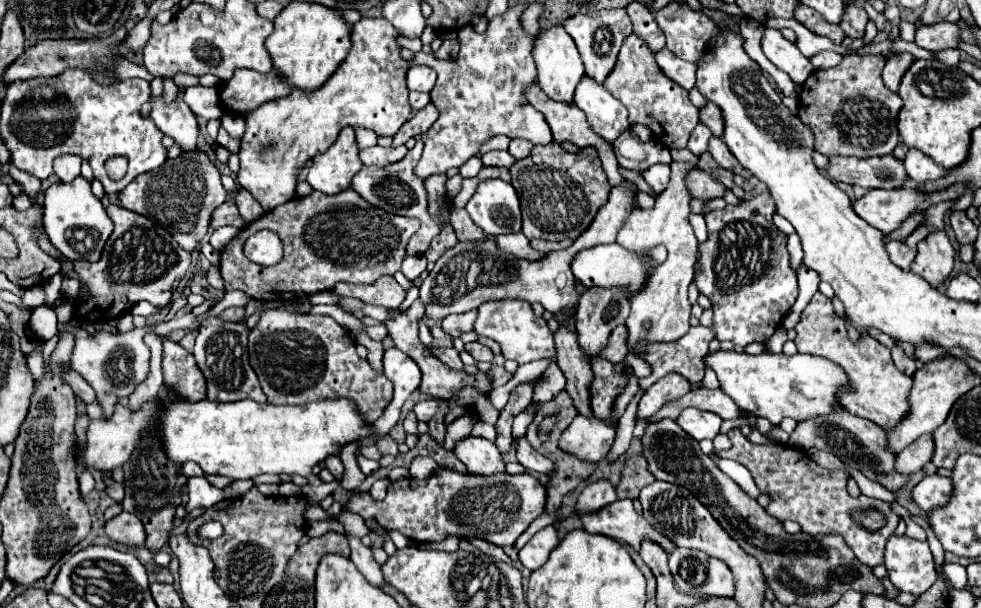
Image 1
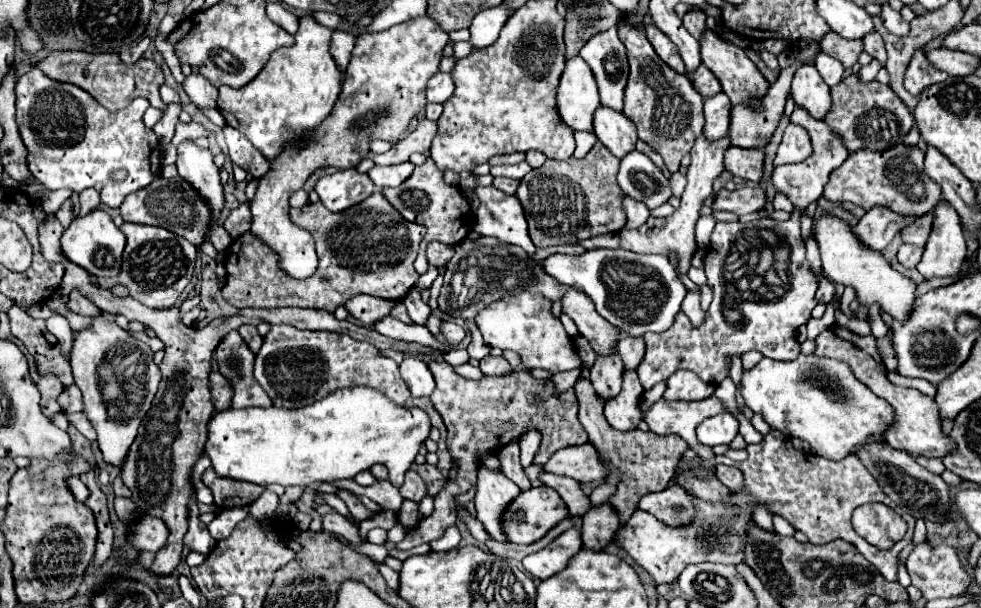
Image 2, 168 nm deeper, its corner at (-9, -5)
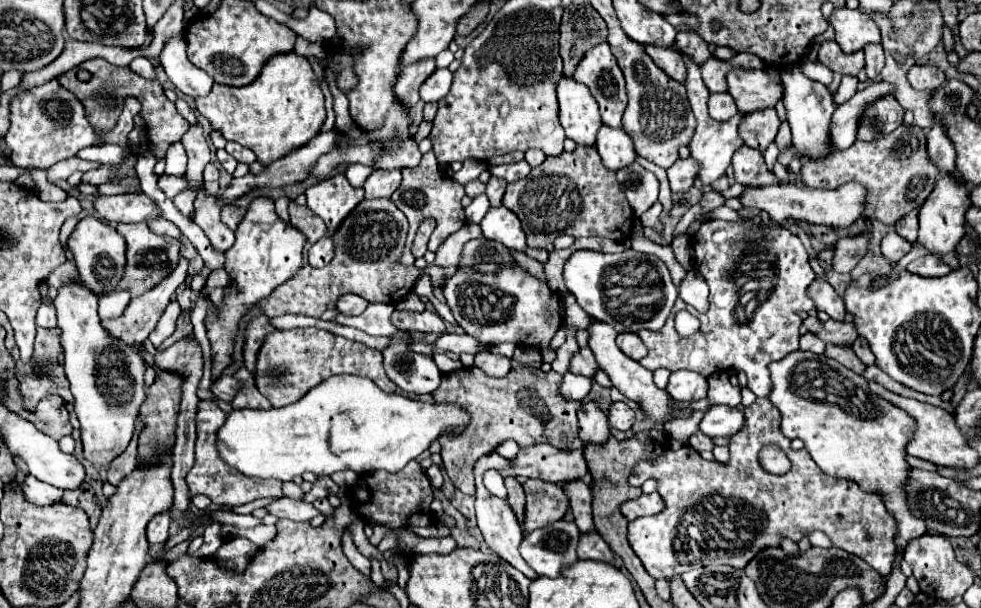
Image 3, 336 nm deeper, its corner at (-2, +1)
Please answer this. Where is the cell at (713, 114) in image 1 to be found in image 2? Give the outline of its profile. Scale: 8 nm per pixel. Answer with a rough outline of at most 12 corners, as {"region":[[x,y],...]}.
{"region":[[795,66],[769,86],[763,110],[733,106],[731,144],[761,148],[783,114]]}

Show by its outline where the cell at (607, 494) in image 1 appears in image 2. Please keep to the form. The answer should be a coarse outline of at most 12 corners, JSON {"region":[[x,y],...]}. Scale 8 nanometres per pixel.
{"region":[[609,504],[583,516],[583,544],[603,550],[619,526]]}

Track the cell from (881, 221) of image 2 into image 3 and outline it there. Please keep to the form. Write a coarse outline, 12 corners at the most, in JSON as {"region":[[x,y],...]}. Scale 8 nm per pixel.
{"region":[[868,234],[834,246],[832,270],[852,272],[866,254]]}

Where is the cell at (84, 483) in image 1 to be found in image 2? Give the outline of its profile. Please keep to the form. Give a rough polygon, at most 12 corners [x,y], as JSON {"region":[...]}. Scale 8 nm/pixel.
{"region":[[79,476],[69,480],[69,488],[79,502],[89,498],[89,488]]}

